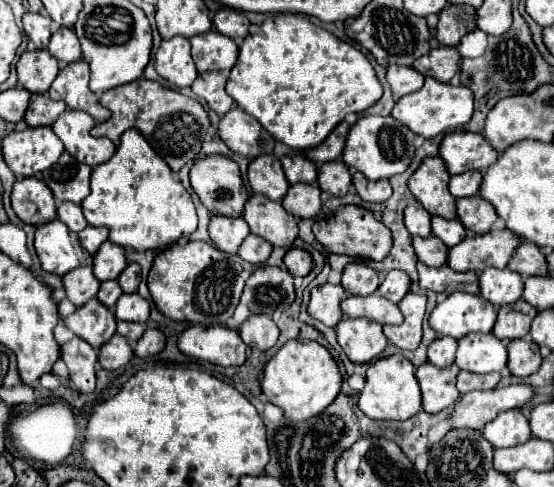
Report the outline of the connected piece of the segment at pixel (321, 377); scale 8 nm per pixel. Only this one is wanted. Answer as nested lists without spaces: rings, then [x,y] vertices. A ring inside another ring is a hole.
[[[291,339],[287,341],[265,365],[265,379],[261,381],[263,395],[269,403],[275,403],[285,411],[285,417],[291,421],[305,421],[333,403],[341,391],[343,377],[331,353],[309,339]]]

